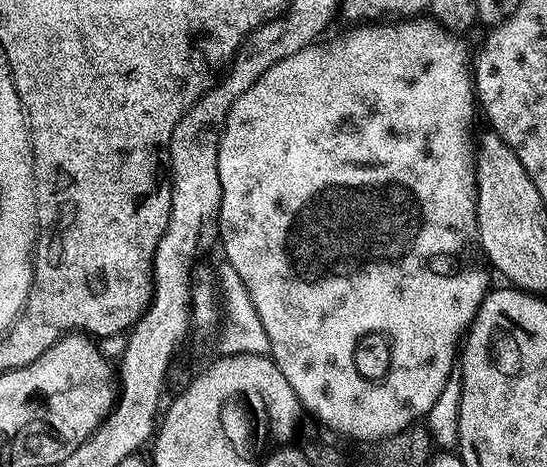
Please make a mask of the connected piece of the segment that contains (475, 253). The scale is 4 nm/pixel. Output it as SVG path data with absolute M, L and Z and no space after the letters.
M405 16L400 20L377 20L372 24L357 24L346 34L333 38L330 42L318 40L312 46L295 52L295 56L287 56L287 60L279 60L239 100L235 100L229 109L229 115L225 118L225 128L221 132L219 144L219 184L221 185L221 217L224 219L225 241L229 250L229 257L225 260L240 272L244 278L243 284L247 284L247 292L251 296L251 304L255 304L255 312L259 312L259 320L263 320L263 329L267 332L269 341L269 354L273 362L287 376L287 384L295 392L295 396L301 402L306 411L309 410L329 430L342 434L345 438L354 438L357 442L374 444L384 440L385 437L393 437L408 430L414 423L420 423L425 415L431 412L435 400L443 393L447 384L447 376L455 373L455 367L459 362L459 347L473 323L474 316L479 312L481 302L491 289L489 283L490 267L487 265L485 251L481 249L481 237L477 231L477 151L475 149L475 134L473 138L473 117L478 117L479 103L475 97L473 85L473 72L471 69L471 50L465 47L465 38L443 29L438 22L434 22L429 16Z

